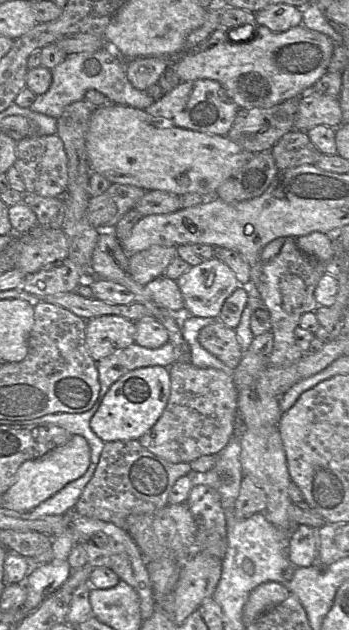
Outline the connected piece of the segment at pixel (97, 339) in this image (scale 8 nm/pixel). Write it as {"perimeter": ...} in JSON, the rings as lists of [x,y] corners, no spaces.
{"perimeter":[[[102,315],[86,322],[85,343],[96,361],[135,343],[136,323],[118,315]]]}

